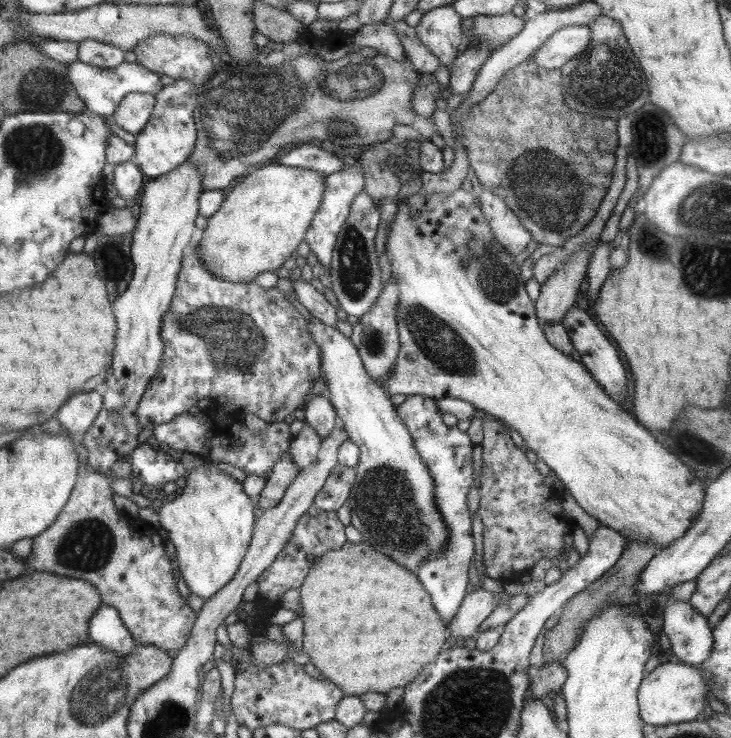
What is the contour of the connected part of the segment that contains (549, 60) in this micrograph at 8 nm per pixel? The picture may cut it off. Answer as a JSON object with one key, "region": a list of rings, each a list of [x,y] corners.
{"region":[[[569,25],[555,31],[531,54],[530,59],[538,68],[560,69],[567,59],[573,59],[585,50],[590,42],[588,25]]]}

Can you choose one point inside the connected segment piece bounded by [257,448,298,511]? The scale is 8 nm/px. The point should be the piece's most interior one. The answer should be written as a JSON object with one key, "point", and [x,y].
{"point":[283,473]}

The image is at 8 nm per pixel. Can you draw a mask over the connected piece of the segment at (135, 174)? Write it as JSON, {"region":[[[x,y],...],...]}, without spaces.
{"region":[[[129,160],[111,166],[110,181],[128,206],[134,204],[143,190],[145,178],[135,162]]]}

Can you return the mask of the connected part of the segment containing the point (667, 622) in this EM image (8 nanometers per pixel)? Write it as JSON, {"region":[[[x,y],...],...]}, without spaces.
{"region":[[[665,602],[661,618],[661,630],[681,662],[700,665],[709,658],[714,637],[706,617],[685,602]]]}

